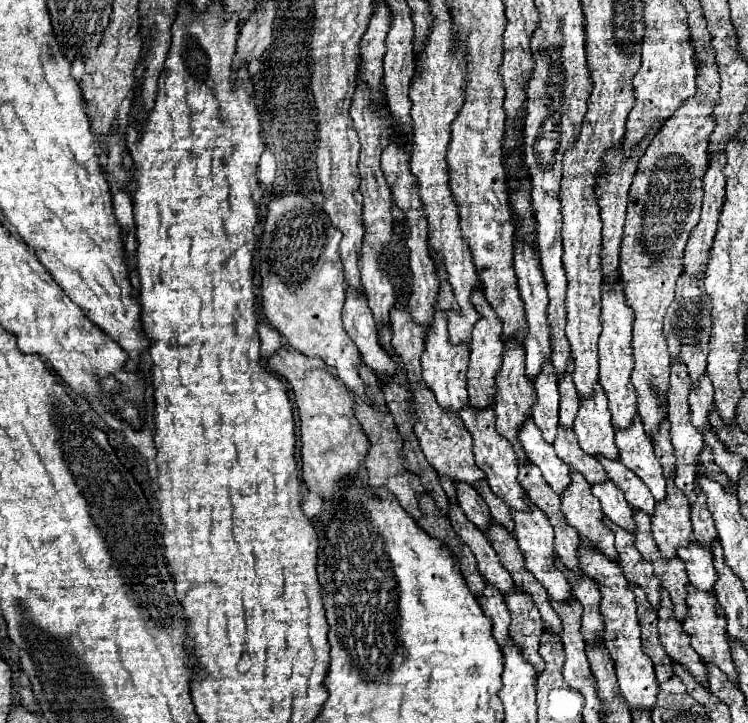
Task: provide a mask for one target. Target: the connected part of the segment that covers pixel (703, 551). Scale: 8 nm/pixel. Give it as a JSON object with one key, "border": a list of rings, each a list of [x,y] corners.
{"border":[[[692,540],[688,546],[678,548],[678,558],[684,560],[688,580],[692,586],[706,590],[706,592],[714,592],[714,584],[716,584],[718,574],[714,572],[712,552],[708,548],[704,548],[696,540]]]}

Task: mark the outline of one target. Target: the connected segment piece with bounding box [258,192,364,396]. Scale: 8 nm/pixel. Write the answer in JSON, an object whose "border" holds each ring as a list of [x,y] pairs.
{"border":[[[286,192],[274,198],[266,210],[264,232],[258,246],[258,272],[262,310],[268,322],[288,340],[288,344],[304,356],[318,356],[336,368],[338,378],[358,396],[364,394],[358,376],[360,352],[346,336],[340,320],[344,306],[344,272],[340,262],[340,232],[332,226],[322,206],[310,198]]]}

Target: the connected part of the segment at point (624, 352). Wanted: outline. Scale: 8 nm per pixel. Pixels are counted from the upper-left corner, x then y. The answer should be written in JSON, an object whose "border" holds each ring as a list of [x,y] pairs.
{"border":[[[620,278],[616,282],[602,284],[600,324],[602,324],[602,334],[598,340],[600,384],[608,396],[614,428],[628,428],[638,410],[636,410],[636,392],[630,382],[630,374],[632,374],[632,366],[634,366],[634,360],[632,360],[632,308],[626,304],[626,296],[624,296]]]}

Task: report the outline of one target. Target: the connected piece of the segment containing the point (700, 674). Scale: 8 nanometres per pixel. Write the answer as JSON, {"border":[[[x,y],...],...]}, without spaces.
{"border":[[[660,588],[660,594],[662,594],[662,598],[658,604],[658,634],[660,634],[660,642],[666,650],[666,654],[674,662],[680,662],[686,670],[690,670],[698,682],[708,686],[706,666],[702,664],[702,658],[698,656],[698,652],[694,652],[694,648],[690,646],[690,636],[682,630],[682,622],[678,622],[674,618],[668,592],[664,588]]]}

